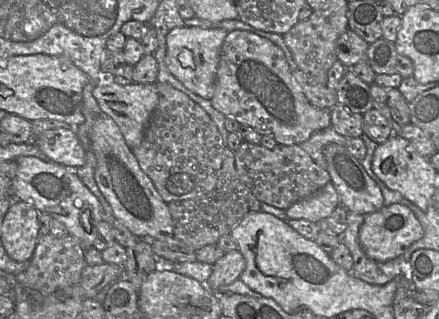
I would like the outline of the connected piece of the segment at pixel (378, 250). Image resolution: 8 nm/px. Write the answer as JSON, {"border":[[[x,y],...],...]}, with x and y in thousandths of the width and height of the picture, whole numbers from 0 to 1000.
{"border":[[[900,636],[831,674],[818,727],[818,759],[843,812],[879,821],[913,803],[936,765],[959,749],[964,737],[964,712],[941,665],[918,639]]]}

